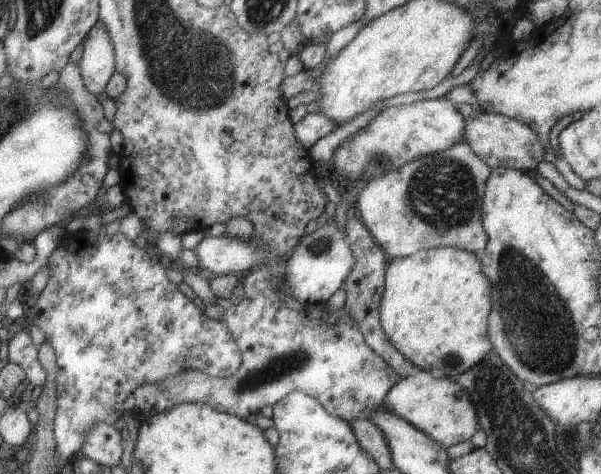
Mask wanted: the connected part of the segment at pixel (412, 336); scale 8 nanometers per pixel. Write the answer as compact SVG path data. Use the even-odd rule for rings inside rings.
M435 247L394 258L384 270L384 291L379 305L380 323L391 344L418 369L455 380L491 352L487 323L492 307L491 283L483 274L477 254L453 247Z

